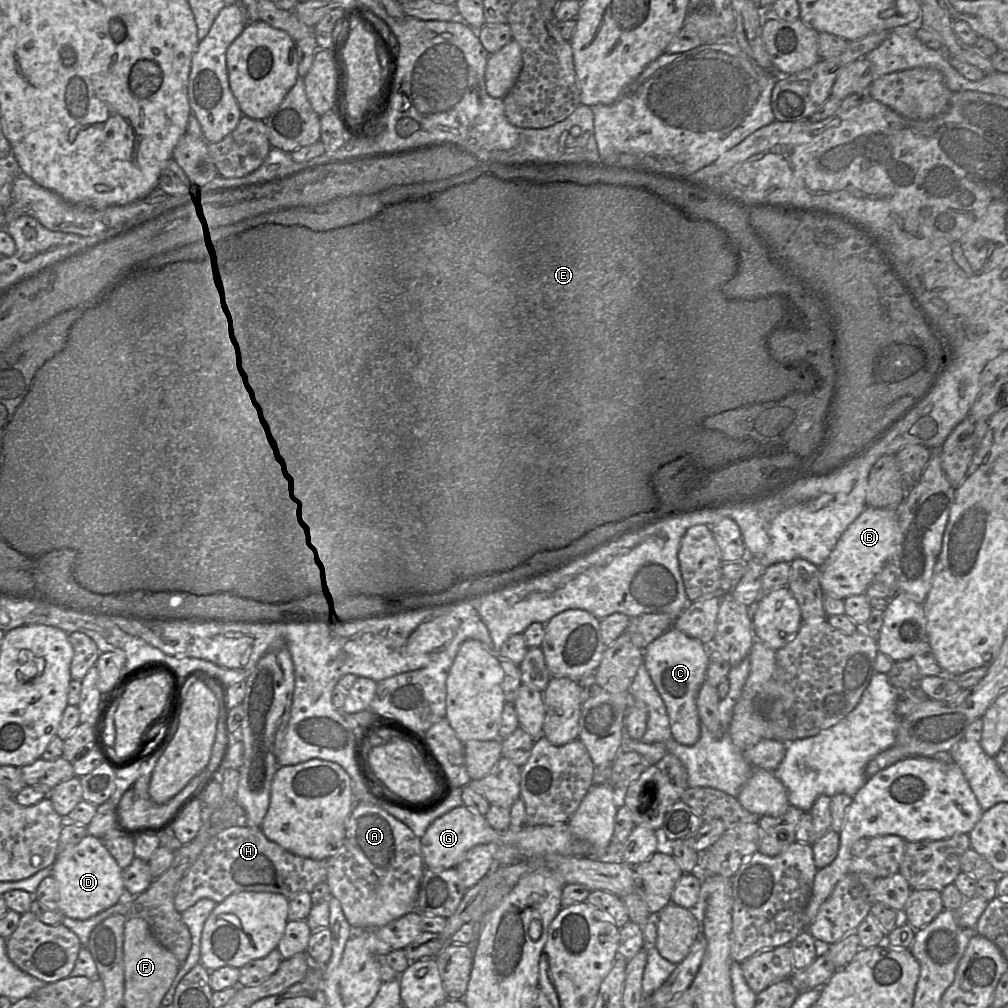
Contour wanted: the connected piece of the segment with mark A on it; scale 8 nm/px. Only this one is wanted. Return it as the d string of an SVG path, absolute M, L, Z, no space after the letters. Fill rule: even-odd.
M355 803L347 820L344 843L339 851L326 861L326 883L330 894L339 900L345 918L354 931L383 926L417 910L418 892L425 870L421 839L382 807Z

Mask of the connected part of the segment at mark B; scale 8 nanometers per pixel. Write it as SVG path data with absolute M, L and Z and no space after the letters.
M866 506L842 533L828 558L819 567L823 593L840 599L865 593L874 577L889 562L897 543L898 527L897 509Z

